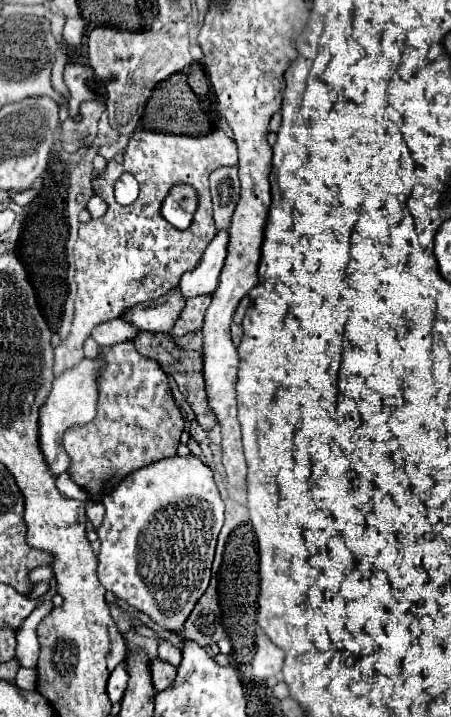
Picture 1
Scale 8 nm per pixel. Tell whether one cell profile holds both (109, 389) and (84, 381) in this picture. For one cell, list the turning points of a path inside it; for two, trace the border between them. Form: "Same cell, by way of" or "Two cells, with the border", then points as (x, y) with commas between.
Two cells, with the border (66, 433), (70, 428), (90, 423), (96, 417), (99, 396), (98, 380), (103, 372), (103, 367), (105, 367), (105, 356), (100, 354)

